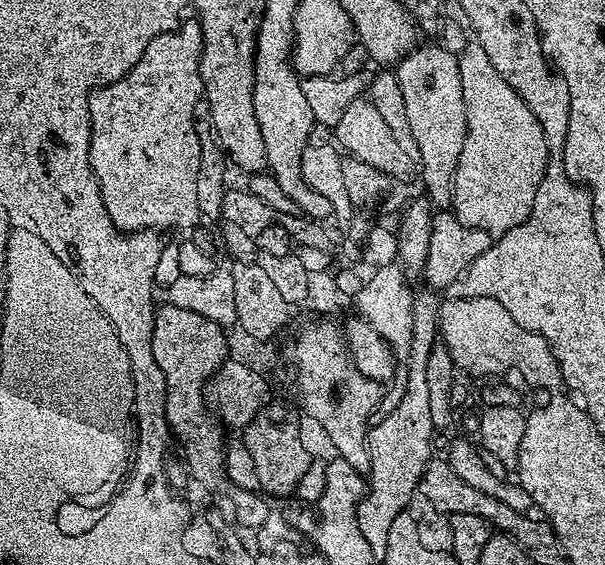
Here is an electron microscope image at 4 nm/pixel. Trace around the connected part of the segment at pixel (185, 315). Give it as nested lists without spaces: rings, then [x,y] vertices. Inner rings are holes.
[[[164,302],[156,308],[152,335],[154,362],[162,366],[162,374],[166,378],[164,420],[171,435],[175,439],[177,436],[188,447],[187,471],[193,477],[204,475],[212,479],[217,477],[217,464],[226,451],[226,440],[217,437],[218,424],[213,423],[213,417],[207,416],[203,409],[204,377],[212,372],[224,352],[224,343],[220,332],[216,331],[215,322],[211,315],[182,310]]]

